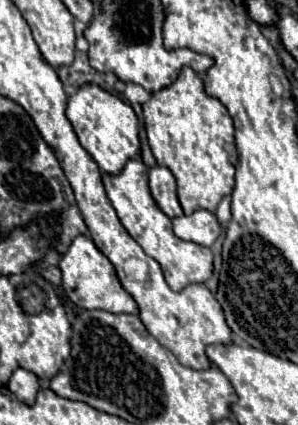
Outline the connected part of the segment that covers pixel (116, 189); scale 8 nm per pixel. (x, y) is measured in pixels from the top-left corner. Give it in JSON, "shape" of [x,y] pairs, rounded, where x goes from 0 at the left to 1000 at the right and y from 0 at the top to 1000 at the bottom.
{"shape":[[[453,374],[433,379],[413,393],[413,402],[386,416],[346,412],[346,431],[352,431],[359,464],[386,487],[413,534],[480,581],[480,591],[540,624],[554,642],[554,661],[581,685],[607,685],[614,675],[648,666],[688,666],[715,647],[715,591],[701,581],[614,567],[581,548],[574,515],[527,487],[527,478],[500,454],[493,393],[473,379],[453,379]]]}

